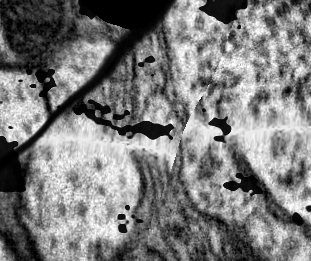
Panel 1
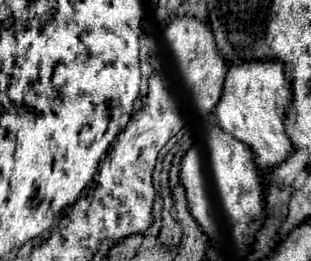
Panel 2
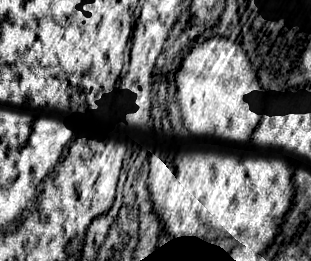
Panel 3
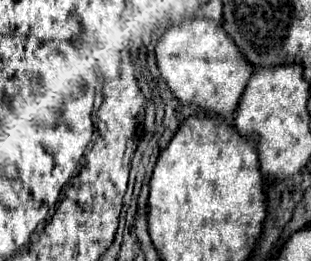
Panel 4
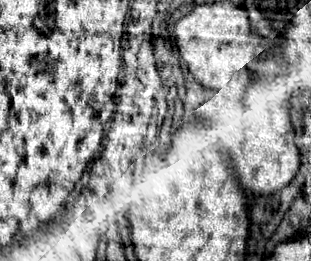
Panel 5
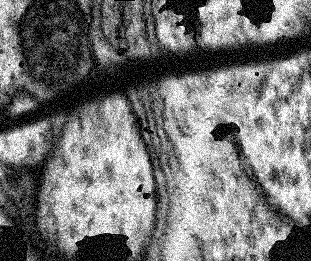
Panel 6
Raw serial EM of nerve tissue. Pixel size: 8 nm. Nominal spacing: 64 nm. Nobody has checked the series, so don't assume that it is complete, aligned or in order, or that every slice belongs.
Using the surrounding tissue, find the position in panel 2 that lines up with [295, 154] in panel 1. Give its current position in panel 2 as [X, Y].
[42, 171]

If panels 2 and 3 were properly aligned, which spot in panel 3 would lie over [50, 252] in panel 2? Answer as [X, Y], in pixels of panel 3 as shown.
[33, 228]

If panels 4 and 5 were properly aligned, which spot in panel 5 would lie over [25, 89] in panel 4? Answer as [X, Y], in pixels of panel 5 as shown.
[37, 76]

